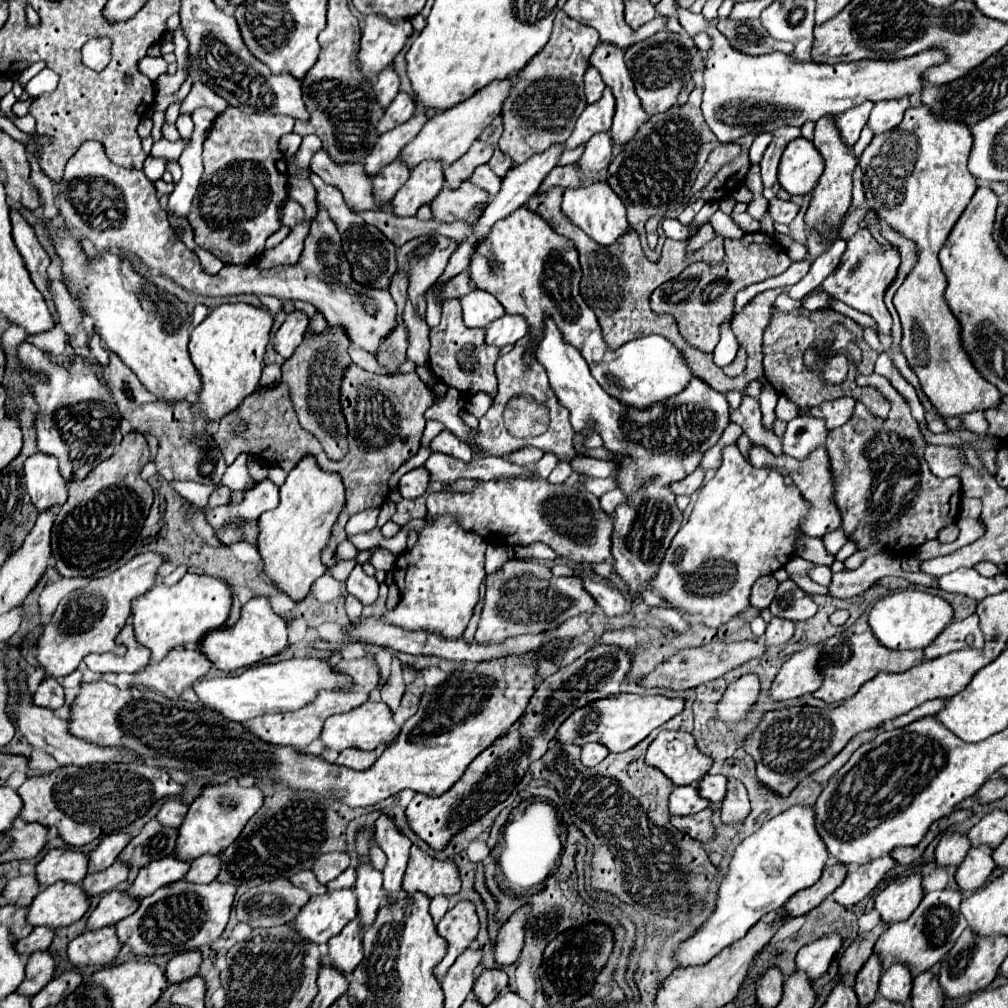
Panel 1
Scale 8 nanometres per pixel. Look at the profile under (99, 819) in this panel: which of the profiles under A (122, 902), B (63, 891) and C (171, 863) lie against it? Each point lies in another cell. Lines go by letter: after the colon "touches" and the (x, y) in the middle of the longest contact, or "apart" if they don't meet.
A: apart
B: apart
C: apart

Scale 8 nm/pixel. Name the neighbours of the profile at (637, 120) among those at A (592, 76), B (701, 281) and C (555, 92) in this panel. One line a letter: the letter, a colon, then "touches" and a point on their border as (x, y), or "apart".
A: touches (600, 75)
B: apart
C: touches (592, 53)

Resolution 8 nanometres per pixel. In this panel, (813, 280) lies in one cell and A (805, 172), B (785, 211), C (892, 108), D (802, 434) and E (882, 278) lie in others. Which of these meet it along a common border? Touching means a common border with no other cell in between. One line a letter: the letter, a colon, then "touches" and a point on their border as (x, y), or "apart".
A: apart
B: apart
C: apart
D: apart
E: touches (836, 267)

